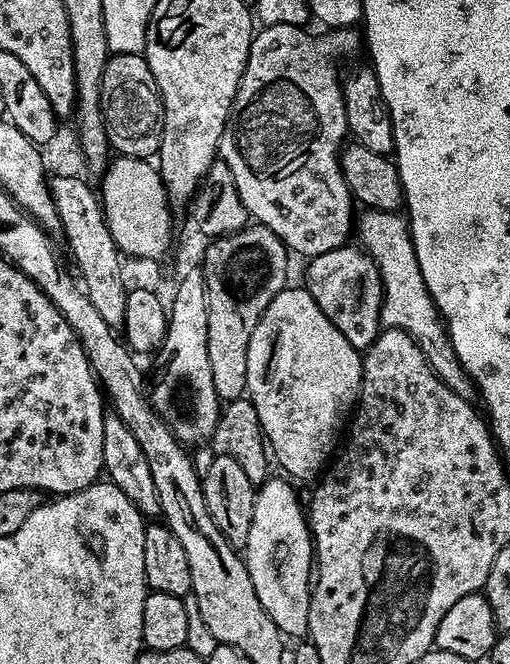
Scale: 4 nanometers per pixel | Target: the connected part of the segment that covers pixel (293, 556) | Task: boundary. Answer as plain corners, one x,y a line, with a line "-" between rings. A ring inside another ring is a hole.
268,478
259,485
250,522
250,534
242,555
248,567
254,594
262,602
262,610
270,614
274,626
288,638
308,636
308,611
312,597
310,585
314,580
314,545
308,531
308,518
289,481

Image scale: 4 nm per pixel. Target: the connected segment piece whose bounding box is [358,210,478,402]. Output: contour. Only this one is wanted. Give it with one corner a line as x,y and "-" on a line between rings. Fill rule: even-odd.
368,210
363,214
365,216
361,220
359,217
358,220
358,236
360,232
361,240
359,243
378,266
384,283
384,305
380,308
381,325
384,328
400,328
413,336
441,382
450,386
450,390
454,390
454,394
458,394
462,399
475,401
478,396
477,389
462,362
458,362
458,354
454,354
448,328
430,296
430,290
426,288
422,270
418,268
418,258
412,245
412,234
408,230
407,219
400,212

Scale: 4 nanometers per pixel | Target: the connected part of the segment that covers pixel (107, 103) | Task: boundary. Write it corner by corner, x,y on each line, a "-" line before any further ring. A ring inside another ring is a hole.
141,53
109,55
106,70
102,70
100,109
113,153
141,158
152,158
159,153
164,129
164,103
154,82
154,74
150,74
150,66

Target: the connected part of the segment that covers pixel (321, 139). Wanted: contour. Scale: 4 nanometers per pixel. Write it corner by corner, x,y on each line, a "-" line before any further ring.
264,26
253,35
246,70
222,130
218,153
234,174
234,186
238,186
249,217
269,228
285,248
305,258
345,247
348,235
354,232
352,192
340,173
340,153
349,135
342,72
336,69
332,56
344,56
362,44
361,33
355,27
333,28
325,31
325,36
311,36
308,30
304,26

